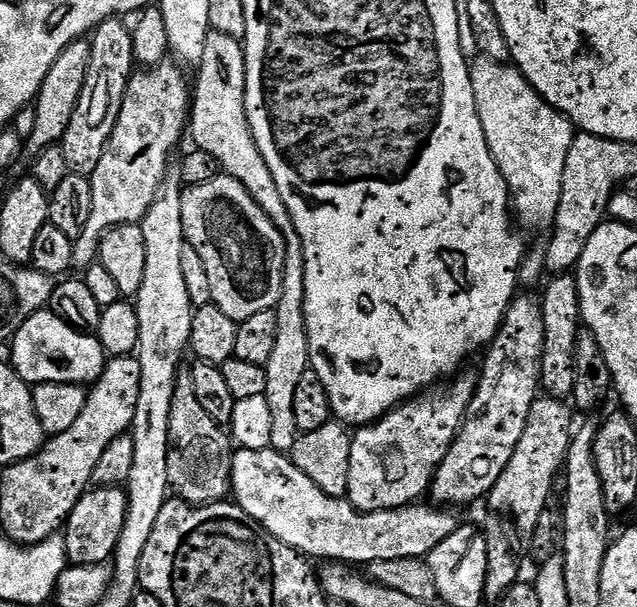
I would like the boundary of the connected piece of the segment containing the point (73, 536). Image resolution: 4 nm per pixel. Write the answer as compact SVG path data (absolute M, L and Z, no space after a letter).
M92 486L74 506L67 524L62 529L64 549L69 565L94 566L108 564L116 555L116 547L122 538L122 526L126 526L128 493L120 486Z

